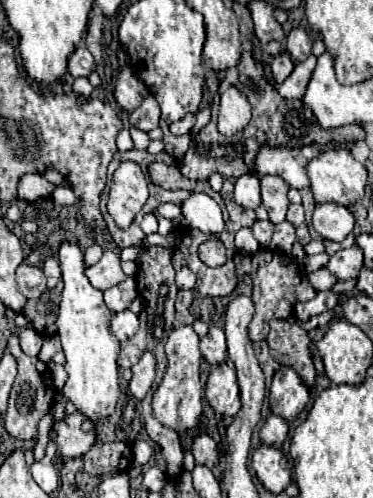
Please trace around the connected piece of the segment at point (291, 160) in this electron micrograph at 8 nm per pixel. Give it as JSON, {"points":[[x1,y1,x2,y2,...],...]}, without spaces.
{"points":[[262,145,262,149,258,149,258,157,254,161,254,175,256,177,278,175,288,183,288,187,304,189,310,185,304,167,318,153,320,151,314,145,306,145,300,149,290,149,290,147,282,147,282,145,278,145,278,147]]}

